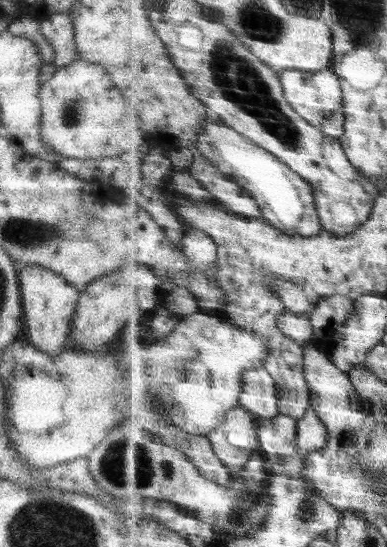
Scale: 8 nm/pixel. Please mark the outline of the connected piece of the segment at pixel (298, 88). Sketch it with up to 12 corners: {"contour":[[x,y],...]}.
{"contour":[[280,72],[285,95],[311,125],[341,140],[340,74]]}

